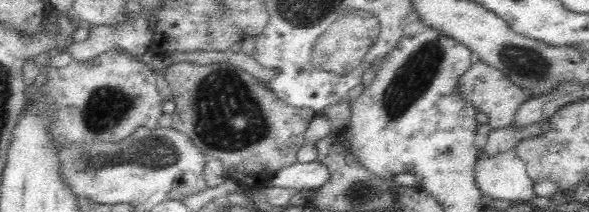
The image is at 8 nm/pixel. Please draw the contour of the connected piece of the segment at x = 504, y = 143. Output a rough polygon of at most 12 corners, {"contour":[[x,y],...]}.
{"contour":[[549,119],[513,130],[492,129],[476,160],[510,150],[517,141],[541,135]]}

